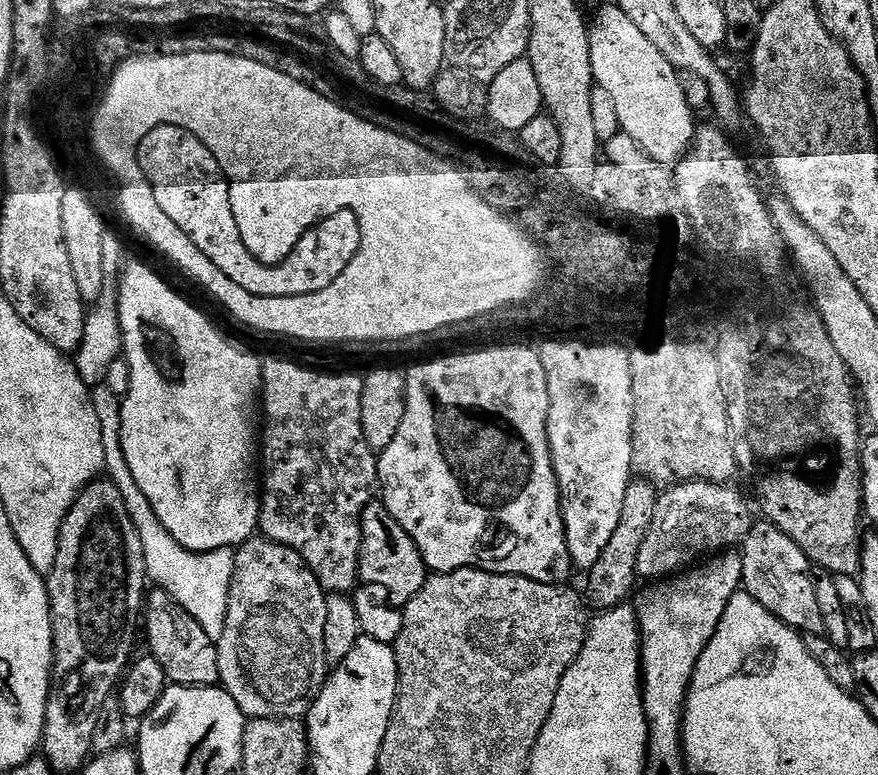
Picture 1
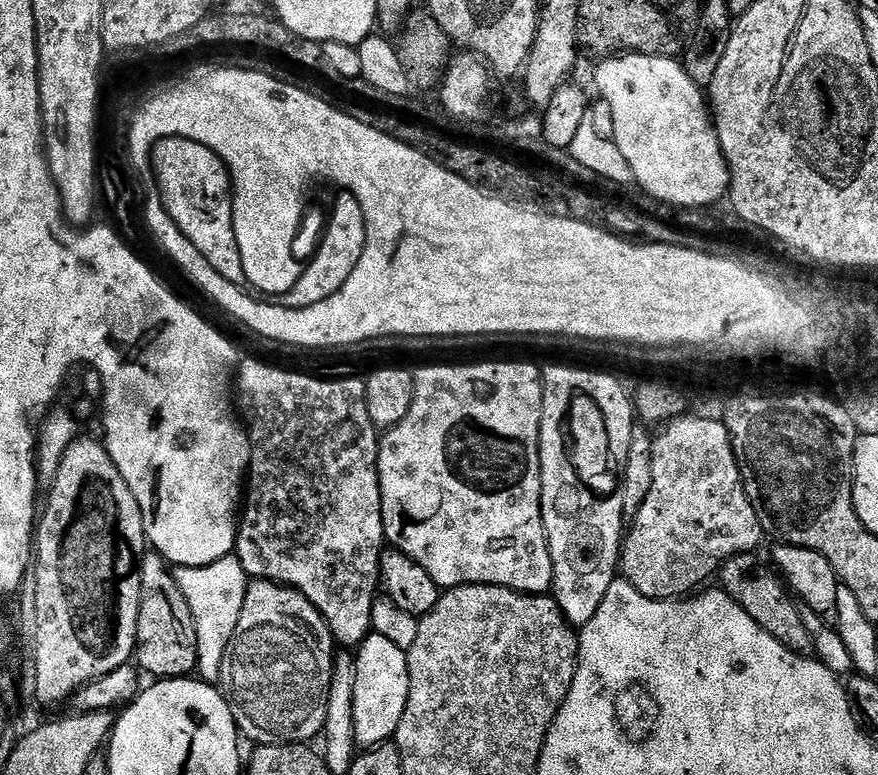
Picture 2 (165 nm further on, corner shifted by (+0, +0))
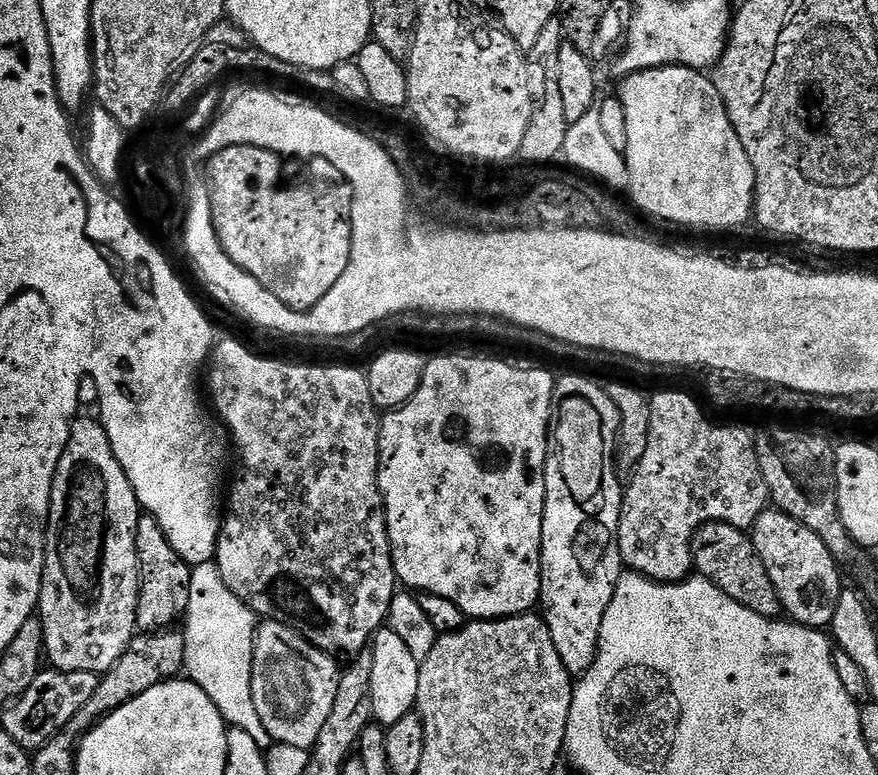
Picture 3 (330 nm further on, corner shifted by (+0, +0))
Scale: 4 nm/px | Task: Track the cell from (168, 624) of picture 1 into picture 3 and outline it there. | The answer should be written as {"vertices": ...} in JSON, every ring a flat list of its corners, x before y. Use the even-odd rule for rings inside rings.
{"vertices":[[141,515,136,530,136,549,140,567,140,597,136,611,136,626,141,633,168,630,188,611,192,568,170,546,162,526,152,516]]}

